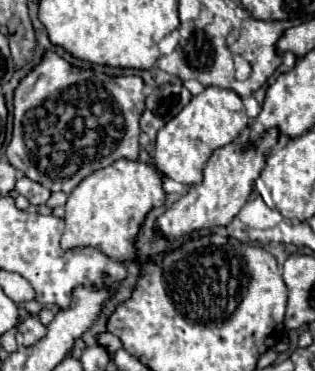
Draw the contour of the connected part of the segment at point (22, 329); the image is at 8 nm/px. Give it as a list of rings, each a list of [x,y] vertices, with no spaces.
[[[28,314],[18,326],[16,326],[16,340],[18,346],[32,346],[36,344],[40,338],[46,336],[46,326],[40,322],[40,318],[36,314]]]

